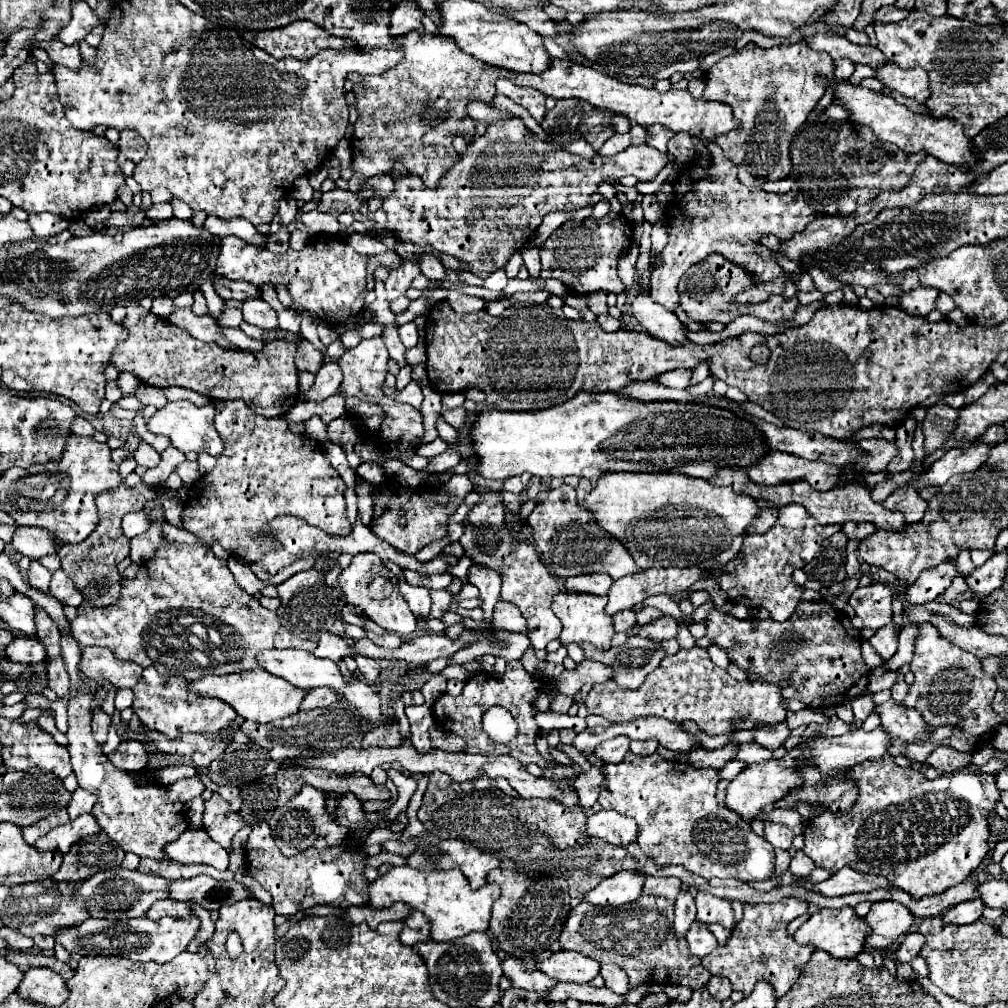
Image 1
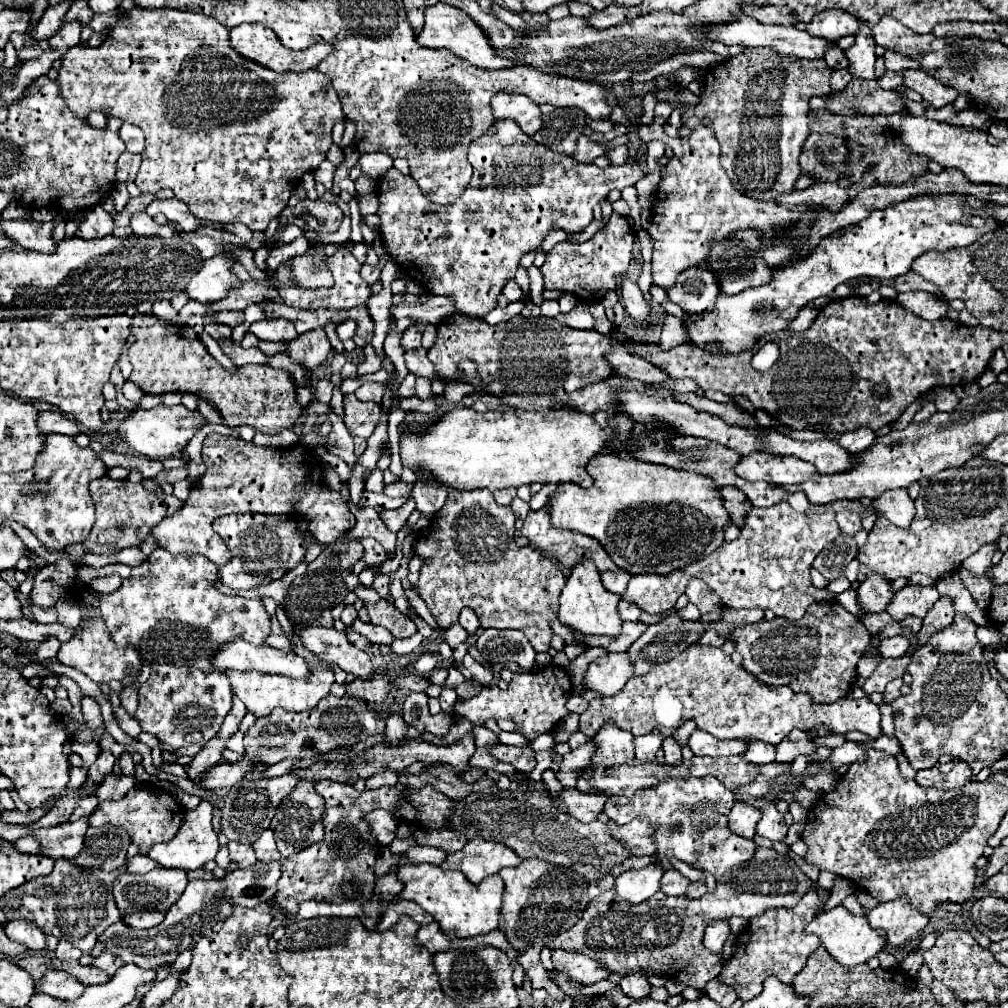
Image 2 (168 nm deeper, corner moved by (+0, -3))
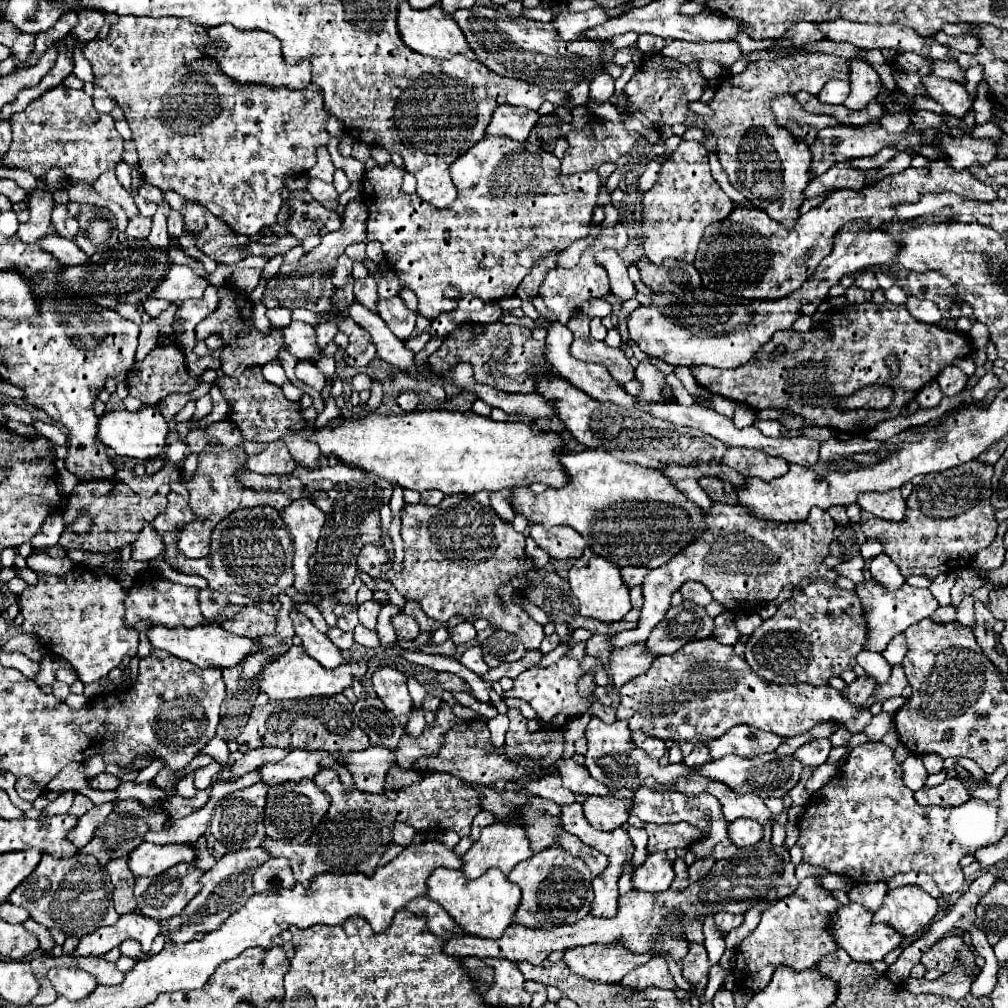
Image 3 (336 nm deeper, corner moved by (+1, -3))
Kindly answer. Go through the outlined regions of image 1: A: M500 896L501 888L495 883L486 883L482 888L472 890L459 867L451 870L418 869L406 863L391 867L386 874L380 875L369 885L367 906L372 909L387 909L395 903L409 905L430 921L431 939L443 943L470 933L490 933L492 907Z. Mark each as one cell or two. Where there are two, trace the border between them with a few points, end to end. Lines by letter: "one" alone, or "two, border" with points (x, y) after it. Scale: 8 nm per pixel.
A: one

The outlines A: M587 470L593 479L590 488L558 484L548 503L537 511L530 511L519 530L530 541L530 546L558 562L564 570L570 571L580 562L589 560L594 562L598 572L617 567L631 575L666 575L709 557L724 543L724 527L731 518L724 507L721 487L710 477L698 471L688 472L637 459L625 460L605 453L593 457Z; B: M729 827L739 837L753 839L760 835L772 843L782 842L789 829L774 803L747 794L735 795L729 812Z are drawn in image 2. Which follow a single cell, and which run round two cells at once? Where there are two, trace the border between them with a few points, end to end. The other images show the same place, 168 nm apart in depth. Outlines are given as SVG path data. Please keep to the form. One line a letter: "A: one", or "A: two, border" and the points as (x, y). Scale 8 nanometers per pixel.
A: two, border (548, 503), (548, 513), (553, 524), (591, 536), (607, 552), (616, 566)
B: two, border (735, 800), (739, 799), (751, 803), (759, 809), (760, 817), (755, 824), (756, 834)

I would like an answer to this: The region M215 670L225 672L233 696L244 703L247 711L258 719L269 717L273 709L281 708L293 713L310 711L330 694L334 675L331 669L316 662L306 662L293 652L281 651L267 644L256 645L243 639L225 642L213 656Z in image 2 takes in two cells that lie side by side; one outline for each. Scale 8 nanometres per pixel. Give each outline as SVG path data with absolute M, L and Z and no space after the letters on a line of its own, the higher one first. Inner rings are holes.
M243 639L225 642L214 654L213 666L220 672L227 672L227 669L257 671L291 679L311 676L309 663L296 653L281 651L267 644L256 645Z
M316 662L309 663L311 676L302 679L291 679L280 675L267 675L267 673L257 673L257 671L236 671L227 669L227 675L233 696L244 703L247 711L254 713L258 719L269 717L273 709L281 708L293 713L301 711L310 711L324 697L330 694L332 684L334 684L334 675L331 669L323 668Z

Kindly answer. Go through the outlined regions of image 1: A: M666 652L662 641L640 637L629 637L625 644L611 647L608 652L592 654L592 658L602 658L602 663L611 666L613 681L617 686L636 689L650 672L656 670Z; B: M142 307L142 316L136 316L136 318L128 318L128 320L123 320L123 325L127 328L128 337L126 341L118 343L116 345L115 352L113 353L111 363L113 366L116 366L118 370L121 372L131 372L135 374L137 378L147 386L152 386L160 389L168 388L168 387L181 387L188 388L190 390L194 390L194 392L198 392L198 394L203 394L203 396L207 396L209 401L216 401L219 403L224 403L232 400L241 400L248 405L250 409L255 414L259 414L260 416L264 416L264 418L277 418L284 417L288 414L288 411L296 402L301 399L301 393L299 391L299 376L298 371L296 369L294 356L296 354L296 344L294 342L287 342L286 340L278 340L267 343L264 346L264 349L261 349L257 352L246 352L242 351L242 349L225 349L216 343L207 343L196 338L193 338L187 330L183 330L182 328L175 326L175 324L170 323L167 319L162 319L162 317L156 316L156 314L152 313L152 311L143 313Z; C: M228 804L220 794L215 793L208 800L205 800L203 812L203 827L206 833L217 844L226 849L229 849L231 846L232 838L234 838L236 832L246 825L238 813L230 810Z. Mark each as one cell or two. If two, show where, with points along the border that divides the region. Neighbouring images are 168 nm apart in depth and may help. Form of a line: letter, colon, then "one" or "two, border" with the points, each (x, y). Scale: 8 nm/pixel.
A: one
B: one
C: one

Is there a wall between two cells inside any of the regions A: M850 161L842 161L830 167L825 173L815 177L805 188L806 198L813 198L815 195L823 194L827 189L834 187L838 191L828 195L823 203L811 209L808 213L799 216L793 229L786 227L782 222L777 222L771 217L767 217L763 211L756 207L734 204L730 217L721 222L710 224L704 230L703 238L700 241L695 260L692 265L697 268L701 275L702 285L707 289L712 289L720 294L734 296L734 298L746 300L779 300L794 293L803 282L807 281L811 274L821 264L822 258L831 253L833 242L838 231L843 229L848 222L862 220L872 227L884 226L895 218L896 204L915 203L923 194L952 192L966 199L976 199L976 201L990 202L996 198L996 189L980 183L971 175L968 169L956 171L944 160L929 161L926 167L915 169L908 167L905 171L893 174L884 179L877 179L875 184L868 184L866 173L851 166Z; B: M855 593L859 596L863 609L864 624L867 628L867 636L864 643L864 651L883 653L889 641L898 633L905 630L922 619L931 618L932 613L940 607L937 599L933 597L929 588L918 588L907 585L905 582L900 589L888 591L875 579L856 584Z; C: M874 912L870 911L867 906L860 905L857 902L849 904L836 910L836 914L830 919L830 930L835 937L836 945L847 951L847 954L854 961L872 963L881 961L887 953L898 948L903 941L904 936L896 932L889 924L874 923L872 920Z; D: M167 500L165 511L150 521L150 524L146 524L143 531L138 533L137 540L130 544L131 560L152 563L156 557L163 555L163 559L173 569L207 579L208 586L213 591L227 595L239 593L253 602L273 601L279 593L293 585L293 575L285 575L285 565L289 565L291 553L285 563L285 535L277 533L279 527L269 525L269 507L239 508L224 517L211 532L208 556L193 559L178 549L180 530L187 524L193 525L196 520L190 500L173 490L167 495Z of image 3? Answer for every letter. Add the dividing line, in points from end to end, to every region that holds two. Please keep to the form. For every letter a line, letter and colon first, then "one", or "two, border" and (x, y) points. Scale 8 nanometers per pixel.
A: two, border (867, 184), (858, 190), (849, 188), (839, 189)
B: one
C: one
D: two, border (150, 523), (150, 526), (162, 540), (164, 545), (163, 554)

